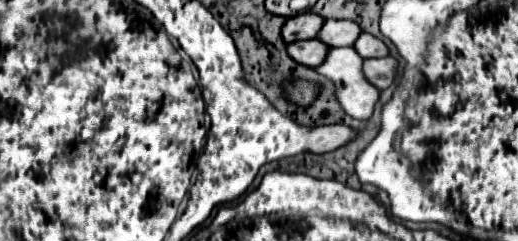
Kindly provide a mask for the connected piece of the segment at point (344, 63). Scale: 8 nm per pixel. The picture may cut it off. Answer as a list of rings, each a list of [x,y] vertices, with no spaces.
[[[331,48],[325,62],[315,68],[335,86],[335,96],[343,112],[357,120],[369,120],[379,90],[371,86],[361,72],[363,58],[353,48]]]

